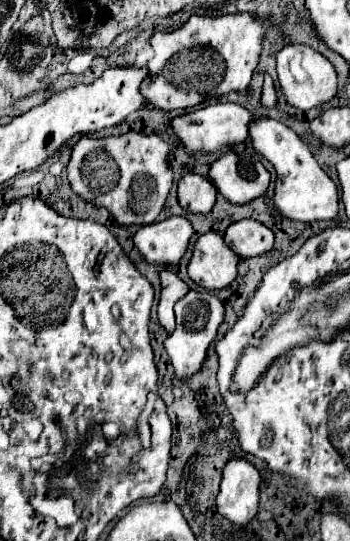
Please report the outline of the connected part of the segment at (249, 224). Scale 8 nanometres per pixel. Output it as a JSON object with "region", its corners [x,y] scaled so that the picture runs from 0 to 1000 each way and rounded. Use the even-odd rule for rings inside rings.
{"region":[[[691,405],[646,423],[640,445],[686,479],[714,479],[777,460],[783,431],[737,409]]]}

